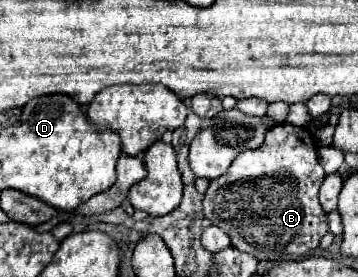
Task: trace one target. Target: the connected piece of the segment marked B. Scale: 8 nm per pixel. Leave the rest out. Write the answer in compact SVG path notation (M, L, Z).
M278 124L268 134L260 148L246 150L236 156L232 166L210 186L204 194L204 216L218 228L222 228L238 250L254 254L258 260L280 260L282 254L302 256L314 250L322 236L328 232L326 212L318 202L318 188L326 172L316 158L314 138L294 124Z

